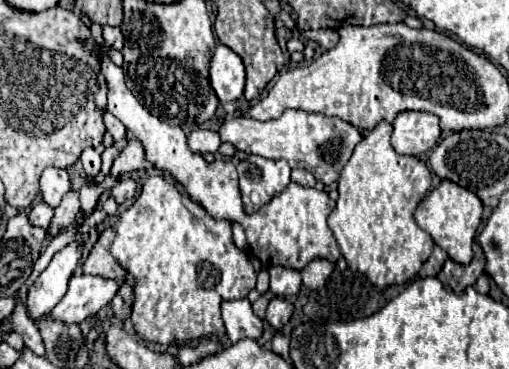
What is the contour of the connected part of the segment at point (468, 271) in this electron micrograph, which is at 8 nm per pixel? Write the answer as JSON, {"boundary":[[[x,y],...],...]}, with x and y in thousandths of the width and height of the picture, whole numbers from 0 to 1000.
{"boundary":[[[943,669],[931,675],[931,702],[923,718],[904,718],[888,702],[880,702],[872,713],[872,724],[861,740],[861,756],[880,772],[892,794],[908,794],[916,778],[931,772],[935,756],[951,740],[951,721],[955,718],[955,696],[947,686]]]}

